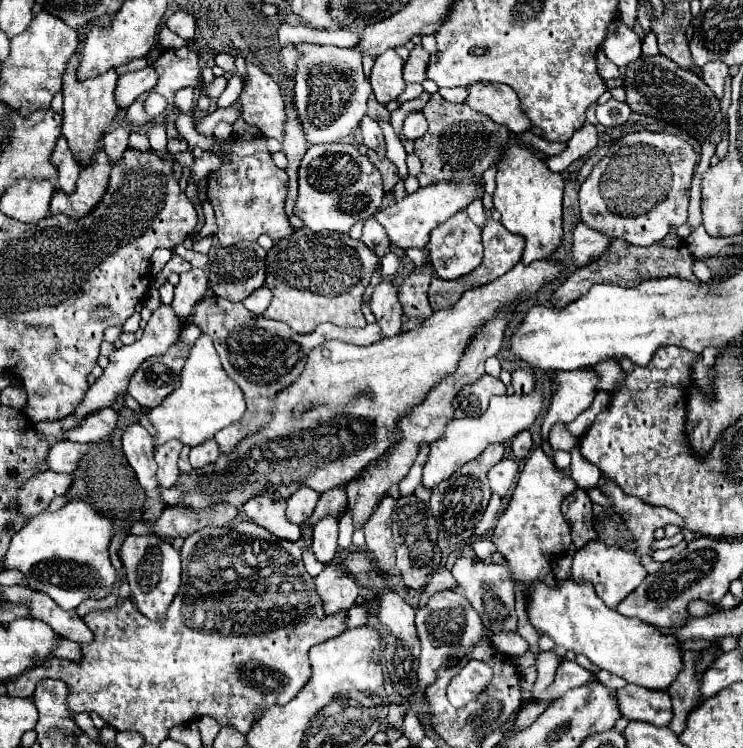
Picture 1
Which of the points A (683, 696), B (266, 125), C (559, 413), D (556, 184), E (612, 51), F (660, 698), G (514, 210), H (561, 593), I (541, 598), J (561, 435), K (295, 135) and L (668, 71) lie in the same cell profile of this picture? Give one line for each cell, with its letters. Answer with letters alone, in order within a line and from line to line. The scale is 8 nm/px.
A
B
C
D G
E
F
H I
J
K
L

